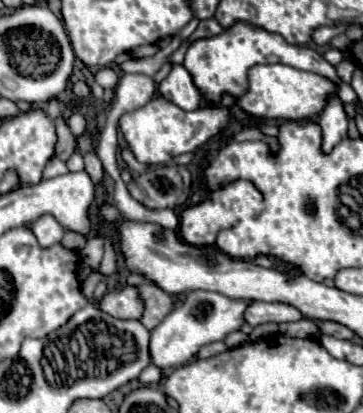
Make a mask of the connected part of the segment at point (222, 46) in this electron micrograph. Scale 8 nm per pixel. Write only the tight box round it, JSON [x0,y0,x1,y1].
[183,20,341,104]

